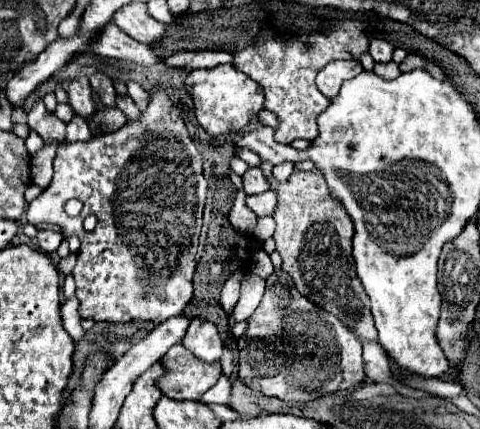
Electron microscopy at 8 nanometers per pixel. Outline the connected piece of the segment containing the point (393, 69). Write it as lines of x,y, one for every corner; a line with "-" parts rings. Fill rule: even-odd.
389,61
389,63
375,63
373,71
375,71
379,77
383,77
383,79
395,79
395,77
401,75
399,65
397,65
395,61

